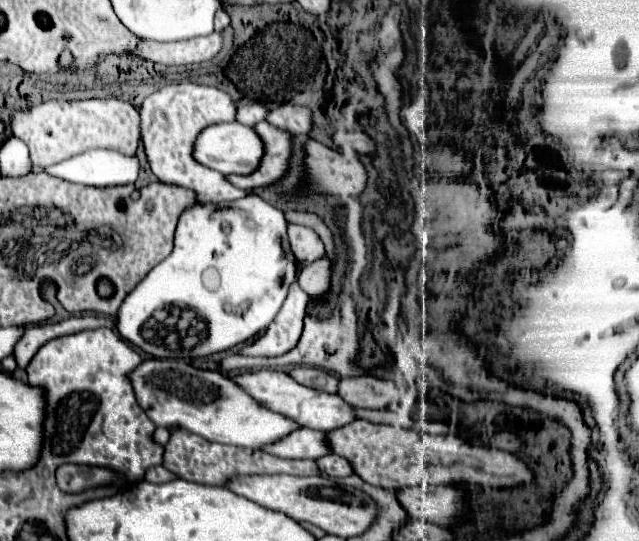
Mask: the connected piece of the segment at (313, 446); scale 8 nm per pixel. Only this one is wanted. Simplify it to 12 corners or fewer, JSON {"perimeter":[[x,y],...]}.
{"perimeter":[[295,429],[261,451],[281,459],[331,453],[325,433]]}

